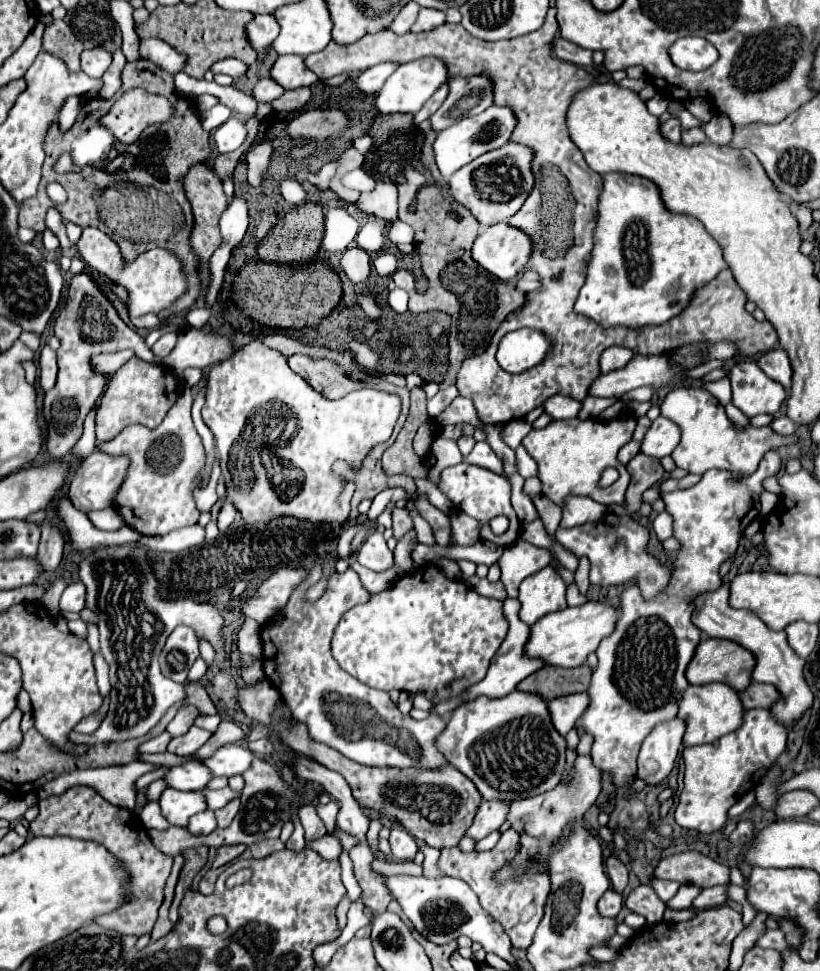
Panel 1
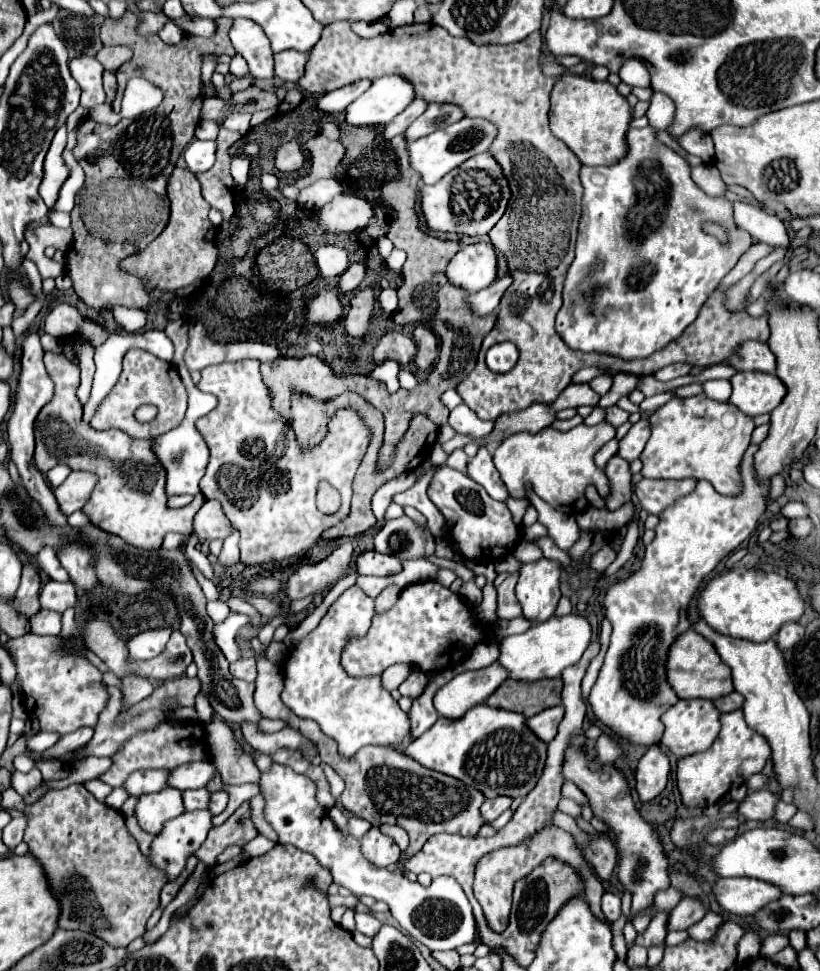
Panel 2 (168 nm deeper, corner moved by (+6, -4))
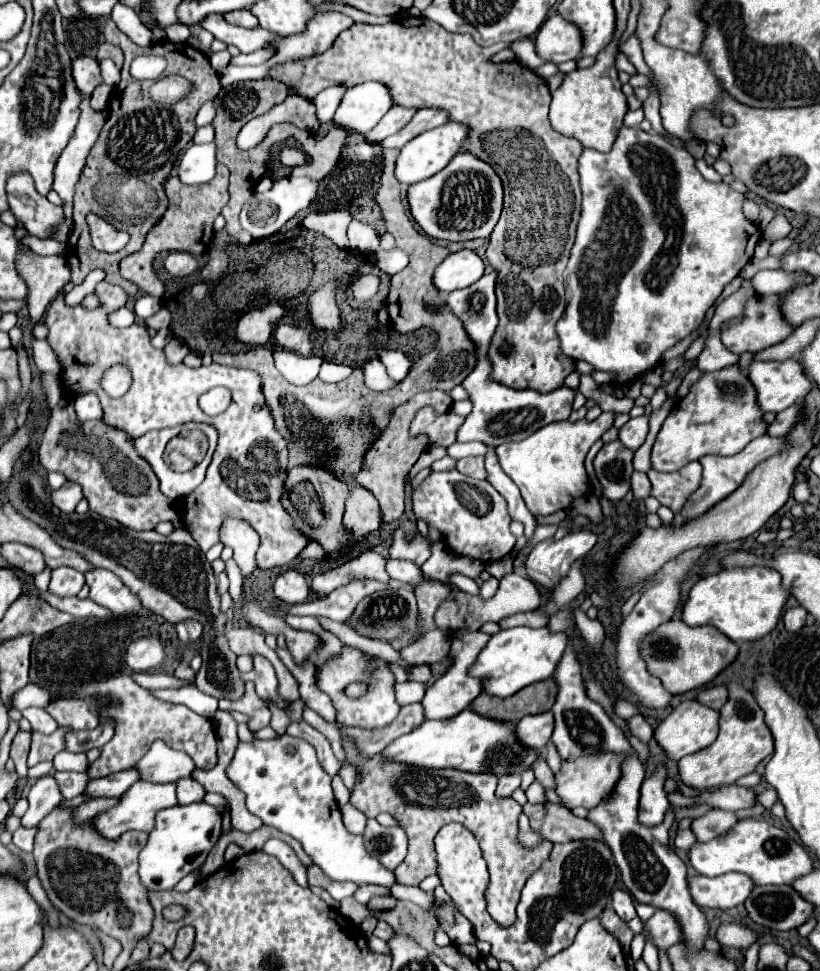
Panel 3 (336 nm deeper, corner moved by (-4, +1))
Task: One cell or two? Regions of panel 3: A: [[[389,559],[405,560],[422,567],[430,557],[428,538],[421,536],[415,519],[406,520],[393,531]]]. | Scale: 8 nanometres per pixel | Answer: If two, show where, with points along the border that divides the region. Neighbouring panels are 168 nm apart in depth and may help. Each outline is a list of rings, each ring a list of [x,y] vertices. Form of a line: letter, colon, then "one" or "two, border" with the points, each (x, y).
A: one

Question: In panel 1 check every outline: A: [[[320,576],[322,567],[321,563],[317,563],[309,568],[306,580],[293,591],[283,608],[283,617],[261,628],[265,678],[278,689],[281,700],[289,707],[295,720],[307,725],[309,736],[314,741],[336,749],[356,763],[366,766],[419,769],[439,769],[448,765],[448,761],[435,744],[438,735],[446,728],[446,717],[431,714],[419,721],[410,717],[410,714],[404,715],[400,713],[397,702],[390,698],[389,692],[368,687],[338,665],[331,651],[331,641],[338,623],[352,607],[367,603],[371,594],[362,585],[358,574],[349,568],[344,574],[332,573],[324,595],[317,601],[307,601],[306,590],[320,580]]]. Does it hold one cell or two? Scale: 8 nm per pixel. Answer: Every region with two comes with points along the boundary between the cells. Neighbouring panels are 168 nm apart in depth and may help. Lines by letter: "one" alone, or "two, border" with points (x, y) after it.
A: one

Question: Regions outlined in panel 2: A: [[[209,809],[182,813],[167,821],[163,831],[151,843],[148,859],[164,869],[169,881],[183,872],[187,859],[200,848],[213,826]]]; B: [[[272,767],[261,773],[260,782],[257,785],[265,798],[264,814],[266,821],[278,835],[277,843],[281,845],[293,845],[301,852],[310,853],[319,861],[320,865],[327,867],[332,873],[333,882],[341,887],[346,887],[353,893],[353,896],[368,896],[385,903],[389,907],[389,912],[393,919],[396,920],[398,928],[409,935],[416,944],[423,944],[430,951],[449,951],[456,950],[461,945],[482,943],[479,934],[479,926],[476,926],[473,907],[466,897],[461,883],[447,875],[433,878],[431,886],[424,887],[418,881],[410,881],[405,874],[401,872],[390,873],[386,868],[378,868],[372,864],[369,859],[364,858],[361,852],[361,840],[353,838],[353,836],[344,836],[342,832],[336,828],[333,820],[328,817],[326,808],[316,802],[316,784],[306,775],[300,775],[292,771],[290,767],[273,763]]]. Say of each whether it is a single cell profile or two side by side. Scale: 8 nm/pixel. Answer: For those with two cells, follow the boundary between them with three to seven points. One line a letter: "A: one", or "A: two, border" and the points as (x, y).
A: one
B: one

